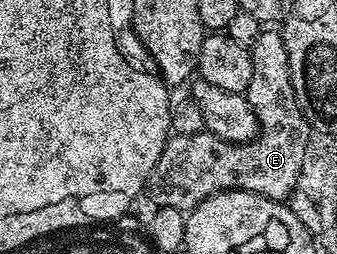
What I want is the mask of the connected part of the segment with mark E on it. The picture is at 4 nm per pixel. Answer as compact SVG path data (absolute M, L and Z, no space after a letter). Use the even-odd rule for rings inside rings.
M268 27L260 32L258 43L254 43L251 48L254 75L250 79L246 96L250 107L254 107L254 115L260 121L260 136L254 141L235 145L205 131L198 135L169 136L162 147L162 155L158 155L158 163L154 163L154 177L148 177L146 189L164 189L164 201L174 201L174 211L191 211L207 197L231 189L250 191L271 201L283 202L287 202L296 192L300 184L302 159L310 140L310 126L296 102L294 83L290 79L290 55L286 55L283 32L276 30L275 33L272 29L275 28Z

